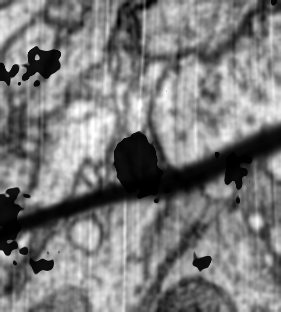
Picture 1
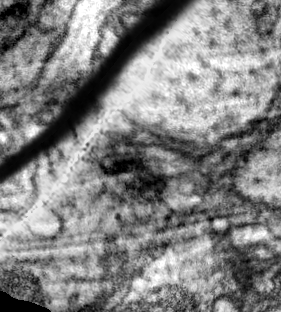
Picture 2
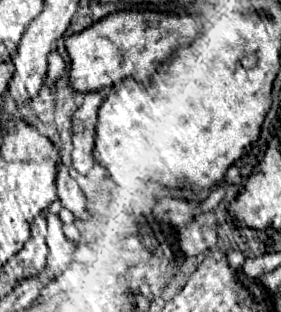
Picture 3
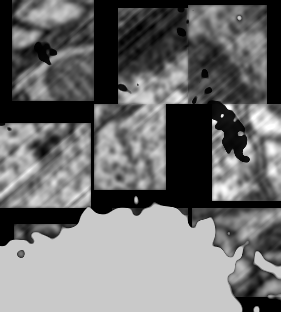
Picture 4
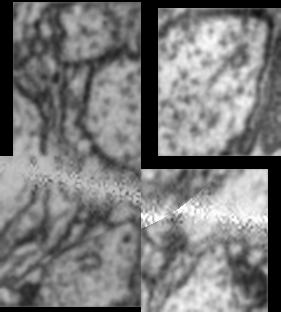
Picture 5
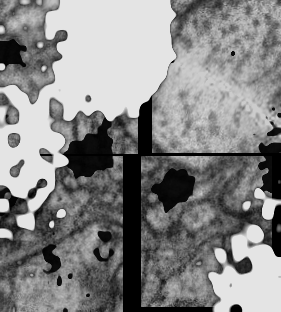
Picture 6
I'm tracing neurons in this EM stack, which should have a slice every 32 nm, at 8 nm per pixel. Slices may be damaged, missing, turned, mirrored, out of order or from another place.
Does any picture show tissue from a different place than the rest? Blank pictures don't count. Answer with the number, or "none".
4

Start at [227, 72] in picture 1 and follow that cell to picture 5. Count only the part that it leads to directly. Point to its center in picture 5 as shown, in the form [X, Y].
[170, 118]

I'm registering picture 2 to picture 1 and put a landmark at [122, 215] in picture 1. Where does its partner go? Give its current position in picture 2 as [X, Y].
[83, 211]

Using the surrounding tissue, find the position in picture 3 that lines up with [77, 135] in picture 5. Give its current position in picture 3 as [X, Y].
[85, 165]

